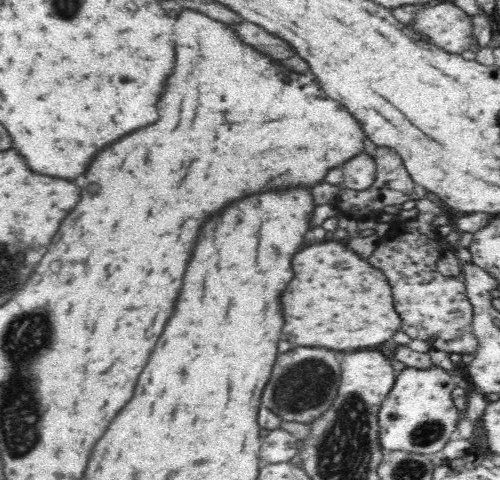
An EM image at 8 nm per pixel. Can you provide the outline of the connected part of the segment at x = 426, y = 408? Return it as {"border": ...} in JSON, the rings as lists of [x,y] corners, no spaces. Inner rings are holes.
{"border":[[[432,365],[428,368],[404,367],[396,375],[390,394],[382,402],[379,409],[379,442],[385,452],[402,451],[414,454],[434,454],[441,452],[450,441],[450,435],[456,431],[460,415],[452,402],[452,392],[456,388],[450,372],[446,367]]]}

